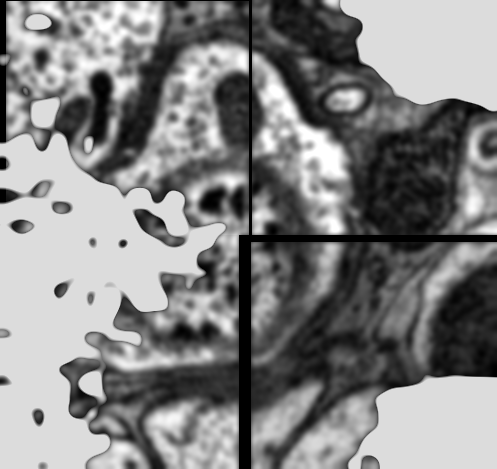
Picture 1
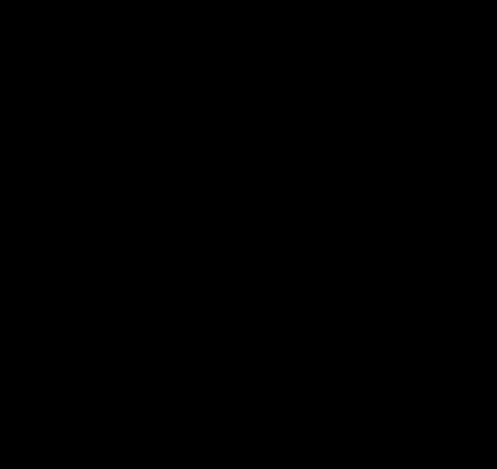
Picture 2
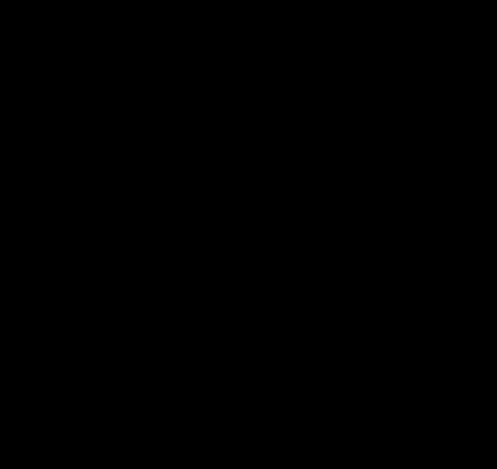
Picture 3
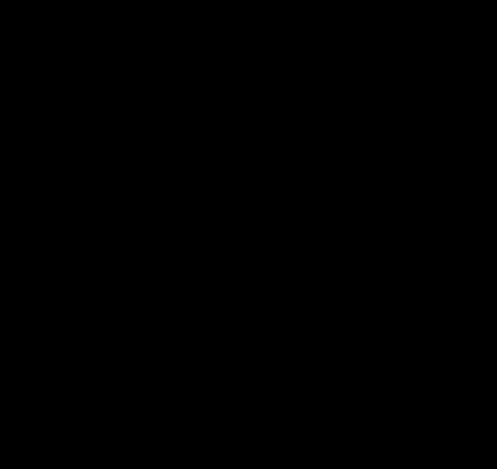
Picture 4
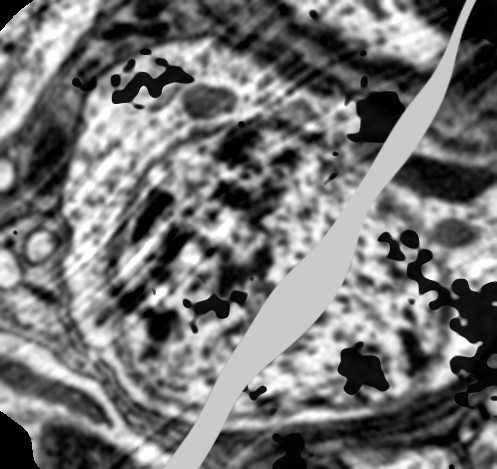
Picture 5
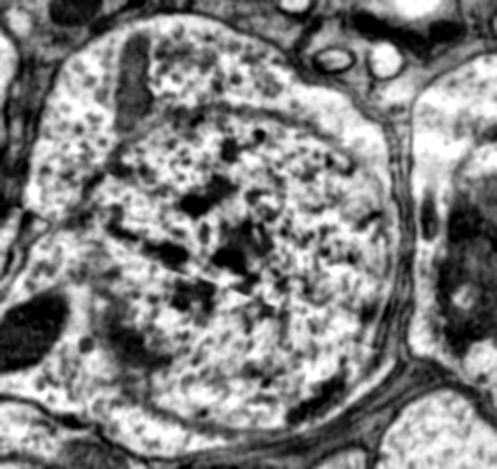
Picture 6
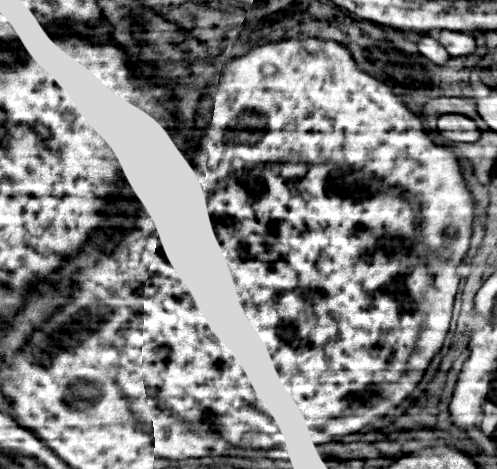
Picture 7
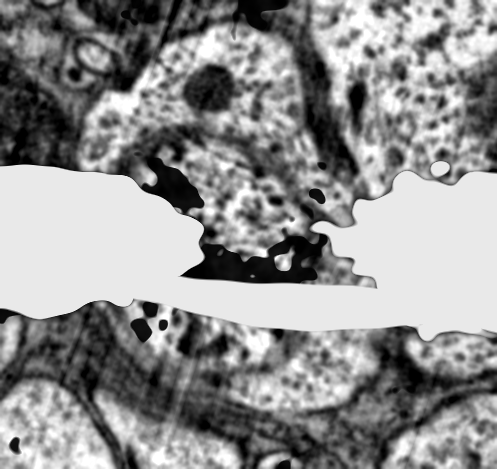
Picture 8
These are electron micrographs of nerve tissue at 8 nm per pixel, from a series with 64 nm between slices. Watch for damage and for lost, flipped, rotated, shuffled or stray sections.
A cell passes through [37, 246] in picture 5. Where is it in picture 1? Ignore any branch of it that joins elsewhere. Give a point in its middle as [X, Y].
[347, 100]

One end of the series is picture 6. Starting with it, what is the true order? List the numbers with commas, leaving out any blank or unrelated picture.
6, 5, 7, 8, 1

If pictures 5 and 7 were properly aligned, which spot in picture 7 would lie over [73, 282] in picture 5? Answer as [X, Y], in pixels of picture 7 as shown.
[464, 176]

